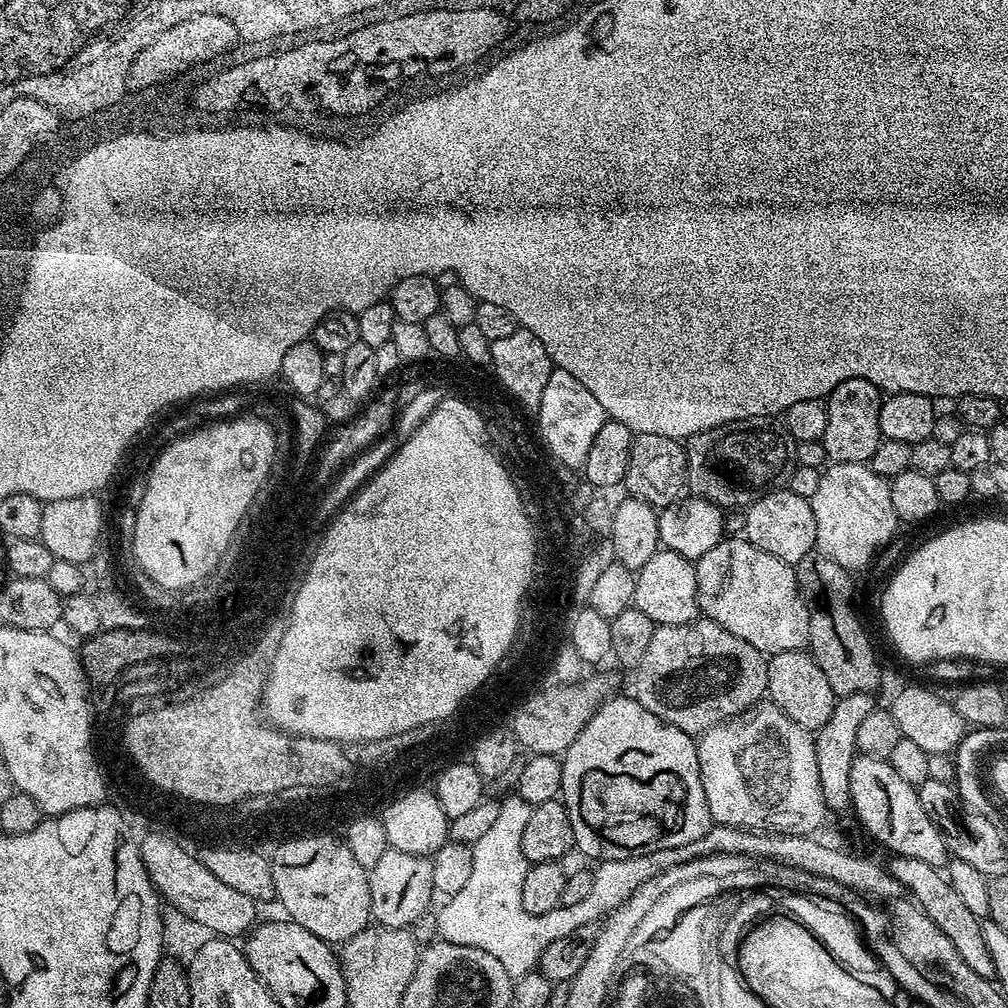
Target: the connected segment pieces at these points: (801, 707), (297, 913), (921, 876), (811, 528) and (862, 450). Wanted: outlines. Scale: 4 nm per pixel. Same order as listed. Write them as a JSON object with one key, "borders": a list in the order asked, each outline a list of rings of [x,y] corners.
{"borders":[[[[807,651],[783,652],[767,657],[768,691],[767,699],[783,710],[798,726],[802,726],[813,734],[822,726],[826,726],[830,714],[834,714],[834,706],[838,699],[836,691],[830,686],[826,674],[818,666],[818,662]]],[[[302,840],[288,844],[281,848],[276,856],[276,872],[274,886],[276,887],[274,896],[284,907],[283,915],[289,920],[298,922],[298,926],[306,926],[310,934],[322,938],[328,944],[340,946],[354,934],[358,934],[363,928],[369,927],[372,920],[372,903],[370,902],[370,886],[368,885],[368,872],[358,863],[353,863],[352,856],[345,852],[344,848],[339,848],[331,840]]],[[[893,855],[891,859],[892,861],[887,861],[886,864],[888,871],[894,874],[894,878],[898,878],[898,882],[902,882],[905,893],[927,914],[930,922],[934,922],[934,926],[938,926],[938,930],[944,932],[944,936],[963,963],[979,977],[985,980],[991,979],[994,974],[994,964],[990,958],[985,935],[982,934],[981,919],[963,904],[963,899],[950,886],[947,875],[937,865],[922,862],[922,858]]],[[[769,490],[757,495],[754,503],[747,505],[743,513],[743,535],[754,546],[766,550],[766,554],[774,554],[774,558],[782,558],[787,564],[795,566],[816,548],[814,510],[810,501],[798,494],[787,490],[776,491]]],[[[850,378],[842,382],[826,398],[828,417],[824,431],[824,449],[829,461],[838,464],[863,464],[871,461],[880,441],[880,405],[882,393],[866,378]]]]}

